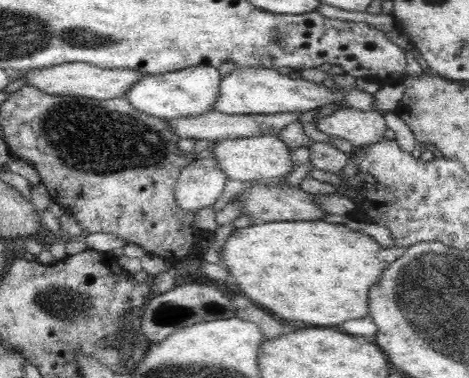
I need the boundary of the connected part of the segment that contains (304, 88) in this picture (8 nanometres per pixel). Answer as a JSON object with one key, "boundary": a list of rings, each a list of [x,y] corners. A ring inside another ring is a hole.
{"boundary":[[[235,68],[229,76],[222,76],[220,91],[215,102],[215,110],[224,114],[280,114],[282,112],[296,112],[304,114],[315,108],[339,104],[338,109],[344,107],[361,112],[376,112],[373,94],[356,86],[342,88],[336,86],[337,91],[328,89],[325,85],[316,84],[304,80],[292,80],[290,76],[282,76],[277,70],[264,68],[246,68],[239,70]]]}

